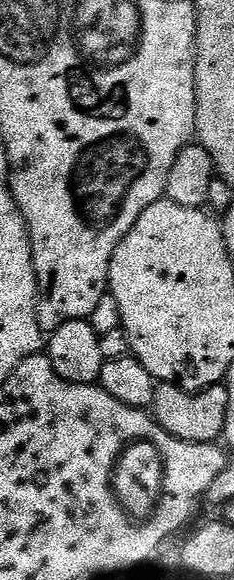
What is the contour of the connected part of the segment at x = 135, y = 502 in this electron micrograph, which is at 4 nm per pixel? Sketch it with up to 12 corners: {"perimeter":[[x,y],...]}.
{"perimeter":[[135,437],[111,461],[107,489],[127,525],[159,519],[167,459]]}

